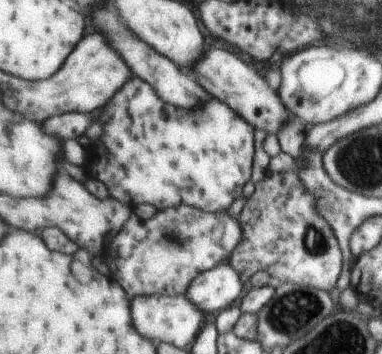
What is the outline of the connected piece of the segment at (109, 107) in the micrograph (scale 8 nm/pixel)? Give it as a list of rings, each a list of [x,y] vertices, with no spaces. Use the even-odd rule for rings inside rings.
[[[132,76],[132,80],[128,80],[122,86],[122,90],[118,90],[104,106],[100,122],[104,130],[94,146],[94,152],[90,152],[90,160],[98,170],[98,178],[106,182],[106,186],[110,188],[110,194],[128,206],[152,204],[158,210],[166,210],[184,204],[207,213],[227,211],[241,196],[244,185],[251,179],[251,166],[255,153],[255,128],[216,98],[208,100],[198,108],[190,110],[176,108],[162,102],[154,92],[154,88],[150,88],[150,84]],[[132,176],[136,192],[132,192],[130,196],[130,192],[124,190],[124,180],[128,182],[128,178]]]

